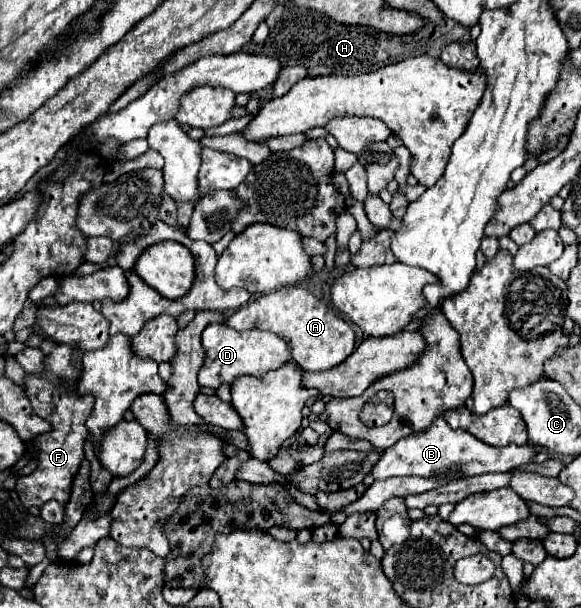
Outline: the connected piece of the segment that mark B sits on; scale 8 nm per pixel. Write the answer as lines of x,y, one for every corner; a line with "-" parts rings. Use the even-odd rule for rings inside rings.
438,416
430,428
410,434
402,438
392,448
384,450
378,464
374,466
372,474
376,480
384,480
390,476
446,476
446,472
458,472
460,477
472,477
485,473
507,472
511,469
530,464
534,460
536,452
532,446
516,446
510,444
506,448
494,448
486,446
484,442
478,442
472,434
466,434
466,430
450,428
442,416

